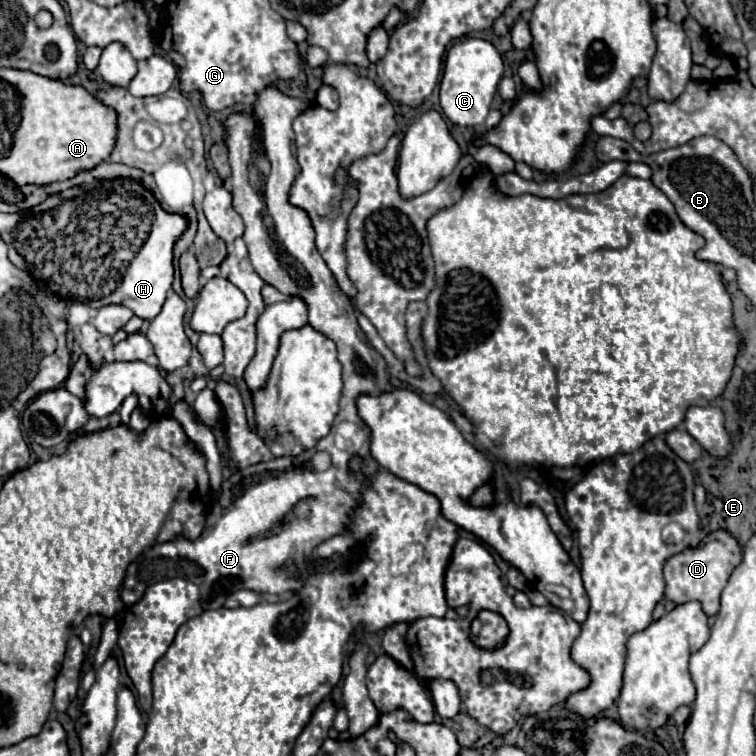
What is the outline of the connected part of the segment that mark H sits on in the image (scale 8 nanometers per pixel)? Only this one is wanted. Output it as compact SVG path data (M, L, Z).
M135 180L135 188L143 188L145 190L143 196L147 196L147 200L151 200L151 206L159 208L159 212L155 212L155 220L153 220L149 238L145 240L145 244L141 246L137 256L131 260L127 274L123 276L123 282L115 290L115 296L111 296L111 300L115 300L115 304L131 308L143 320L153 320L163 308L163 302L167 298L167 290L173 286L173 276L175 276L173 246L187 230L189 220L185 214L171 214L171 212L163 210L159 200L155 198L155 194L149 192L145 186L141 186L141 180Z

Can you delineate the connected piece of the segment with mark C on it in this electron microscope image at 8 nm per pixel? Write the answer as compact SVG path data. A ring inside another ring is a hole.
M467 38L453 44L445 58L439 102L447 118L457 126L479 126L485 122L499 80L503 78L503 60L497 48L481 38Z

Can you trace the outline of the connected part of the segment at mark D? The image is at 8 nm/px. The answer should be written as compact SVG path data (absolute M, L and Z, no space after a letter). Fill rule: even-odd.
M717 530L713 532L705 544L699 544L697 548L685 548L683 552L671 556L665 562L663 574L665 574L665 598L673 604L685 604L685 602L699 602L703 612L707 616L717 614L719 610L719 596L721 590L725 588L731 572L735 570L735 566L741 560L741 548L737 544L737 540L725 532L725 530Z

